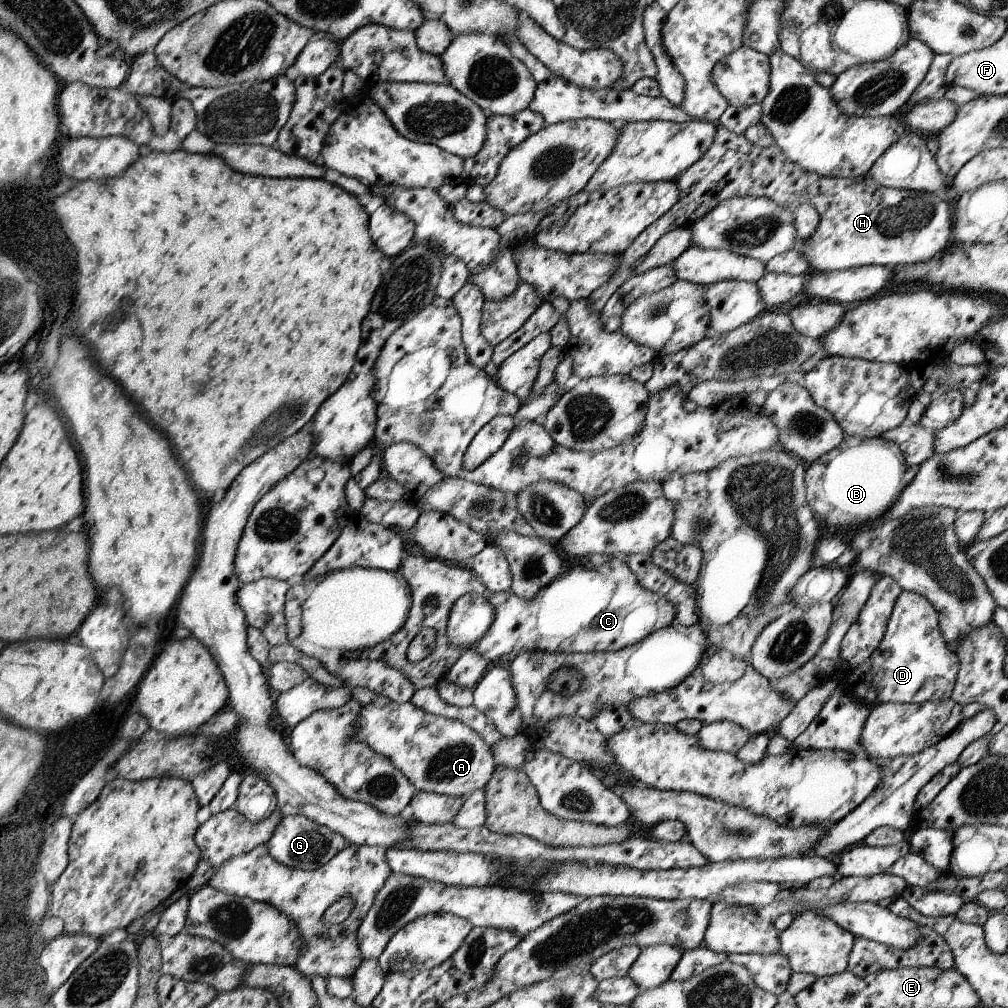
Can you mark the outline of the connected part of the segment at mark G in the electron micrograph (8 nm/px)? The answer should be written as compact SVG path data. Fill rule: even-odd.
M287 815L275 830L275 835L266 845L271 856L291 869L315 870L327 865L339 853L347 849L347 840L342 835L321 826L306 816Z

